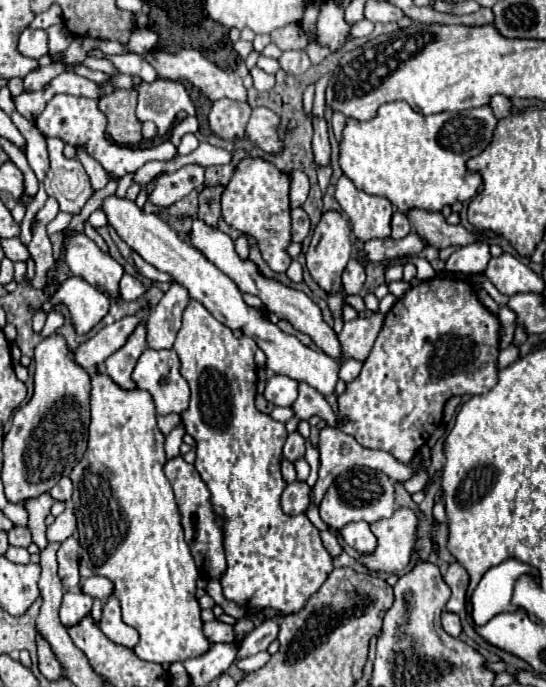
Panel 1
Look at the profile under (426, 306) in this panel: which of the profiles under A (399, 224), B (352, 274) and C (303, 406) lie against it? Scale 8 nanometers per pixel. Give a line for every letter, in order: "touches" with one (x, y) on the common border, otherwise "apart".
A: apart
B: apart
C: touches (340, 418)

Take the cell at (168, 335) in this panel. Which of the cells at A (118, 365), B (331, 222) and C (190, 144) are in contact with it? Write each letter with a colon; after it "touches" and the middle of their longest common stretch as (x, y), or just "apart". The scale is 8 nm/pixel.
A: touches (144, 335)
B: apart
C: apart

